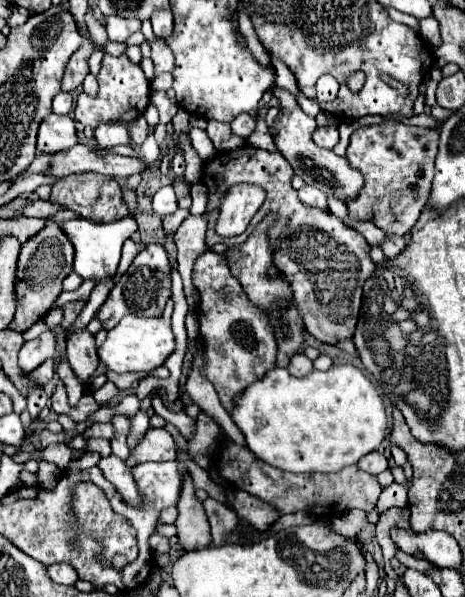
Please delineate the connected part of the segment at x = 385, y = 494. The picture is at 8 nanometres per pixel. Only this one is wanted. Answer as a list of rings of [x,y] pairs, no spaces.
[[[394,482],[391,486],[388,486],[382,490],[376,505],[376,509],[379,514],[393,506],[402,508],[407,505],[407,488],[398,485],[398,483]]]

